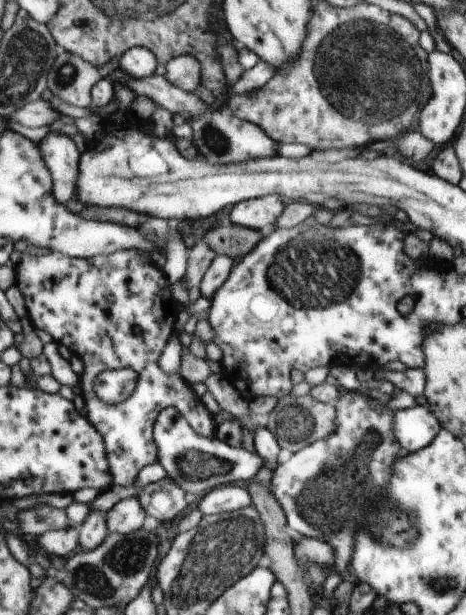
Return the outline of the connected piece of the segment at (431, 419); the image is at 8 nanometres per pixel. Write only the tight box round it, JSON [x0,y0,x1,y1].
[393,405,440,454]

